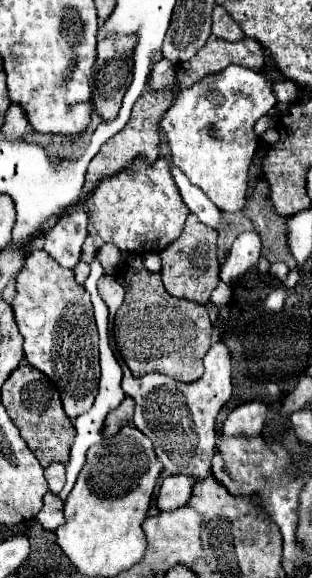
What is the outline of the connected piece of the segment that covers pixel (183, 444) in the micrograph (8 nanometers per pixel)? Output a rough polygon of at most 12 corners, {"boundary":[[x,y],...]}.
{"boundary":[[230,348],[200,380],[134,378],[134,426],[166,474],[208,478],[216,416],[232,396]]}

